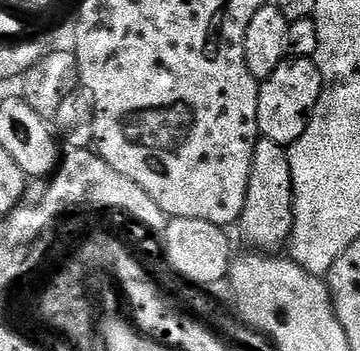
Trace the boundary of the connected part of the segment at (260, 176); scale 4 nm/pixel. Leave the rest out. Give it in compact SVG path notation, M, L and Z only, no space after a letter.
M259 137L254 149L252 172L248 180L248 192L244 200L240 227L246 237L247 247L258 252L278 252L287 245L294 227L294 189L292 168L287 147Z

